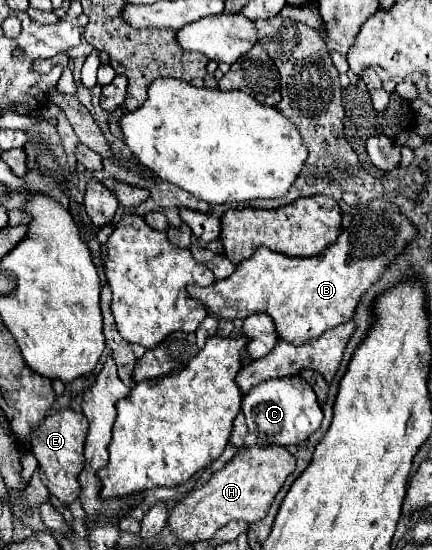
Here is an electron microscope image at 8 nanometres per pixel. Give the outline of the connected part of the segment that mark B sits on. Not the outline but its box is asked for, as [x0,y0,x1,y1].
[188,199,416,345]

